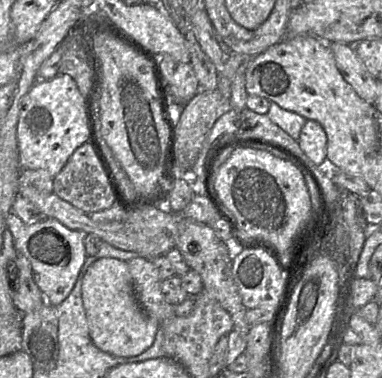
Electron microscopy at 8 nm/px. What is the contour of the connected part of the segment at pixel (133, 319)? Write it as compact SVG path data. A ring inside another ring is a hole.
M101 258L94 262L83 277L81 293L90 338L101 351L117 357L132 357L152 345L160 324L135 299L132 278L125 261Z

